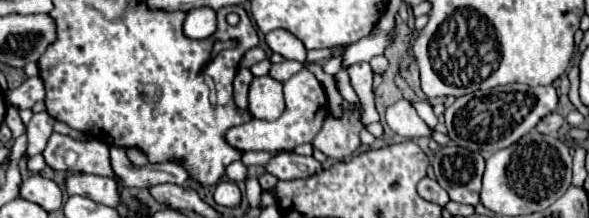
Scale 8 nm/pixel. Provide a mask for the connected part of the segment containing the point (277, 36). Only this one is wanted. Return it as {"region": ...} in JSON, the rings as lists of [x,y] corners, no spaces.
{"region":[[[287,30],[269,32],[265,36],[265,42],[273,52],[281,54],[285,60],[295,60],[301,64],[305,64],[305,60],[307,60],[307,48],[303,46],[303,42],[297,36],[293,36]]]}

